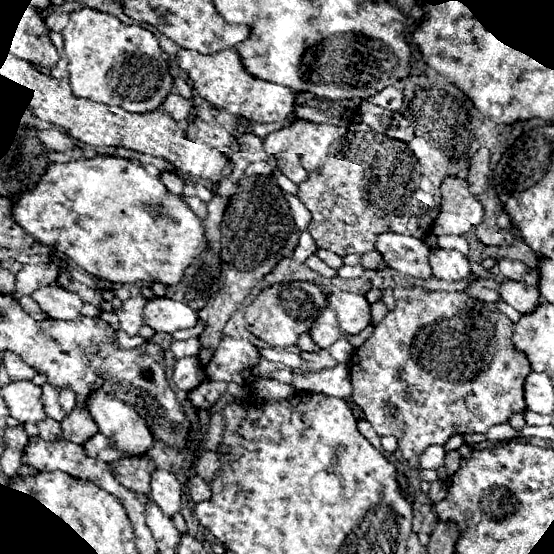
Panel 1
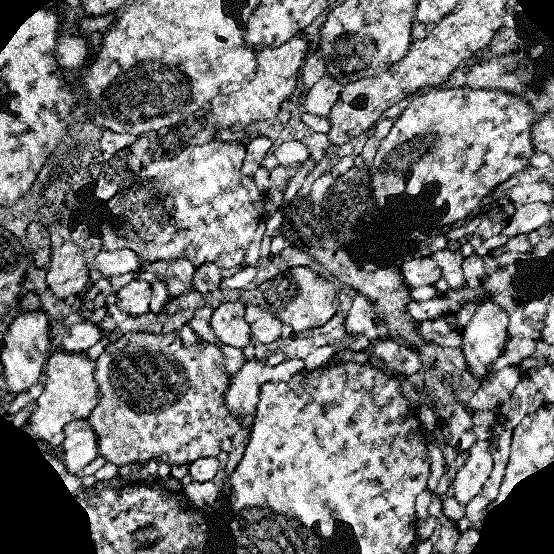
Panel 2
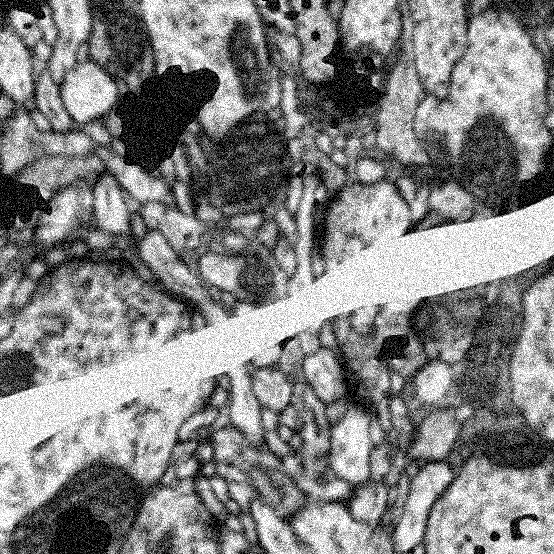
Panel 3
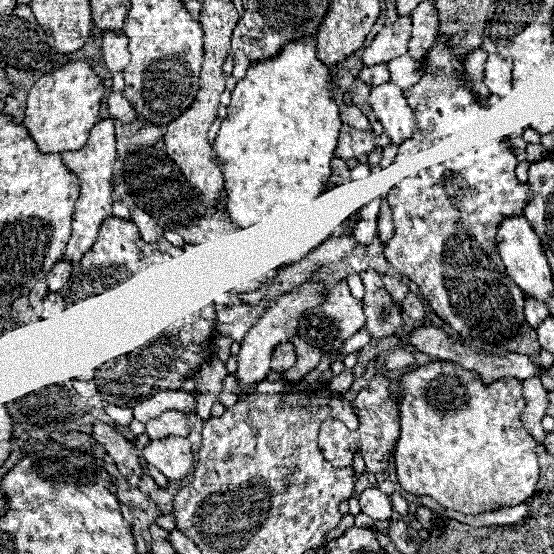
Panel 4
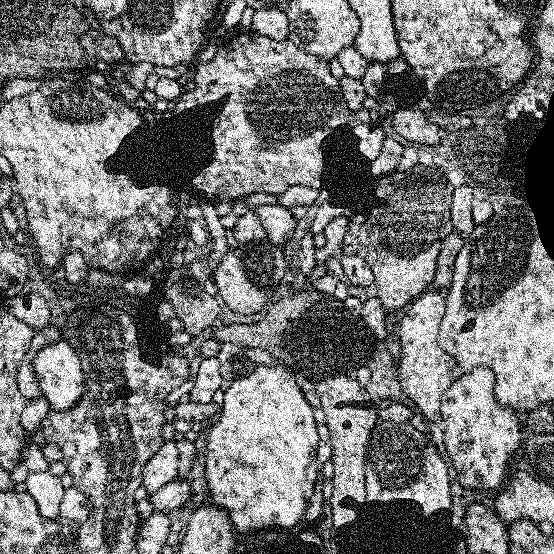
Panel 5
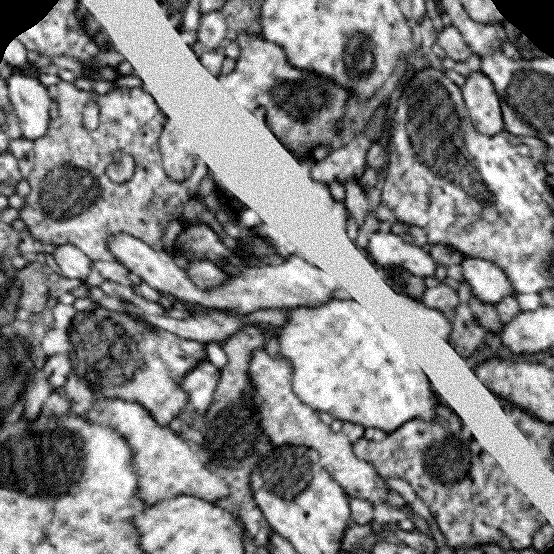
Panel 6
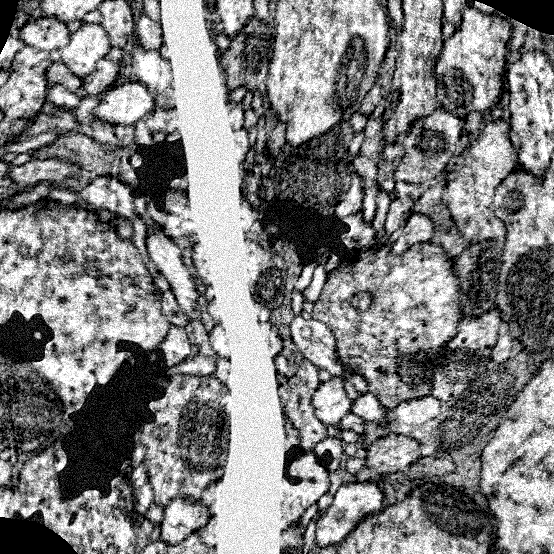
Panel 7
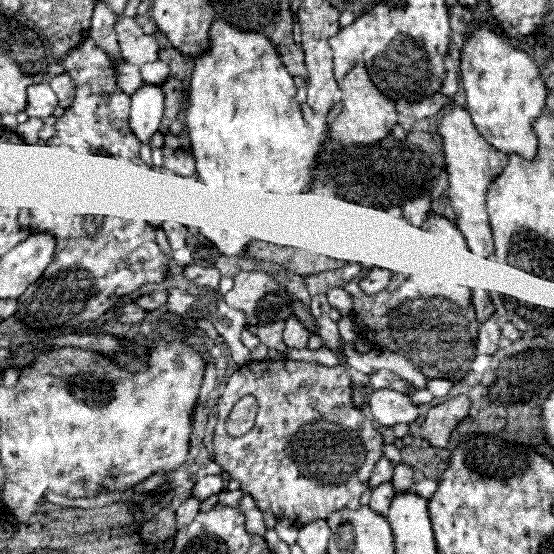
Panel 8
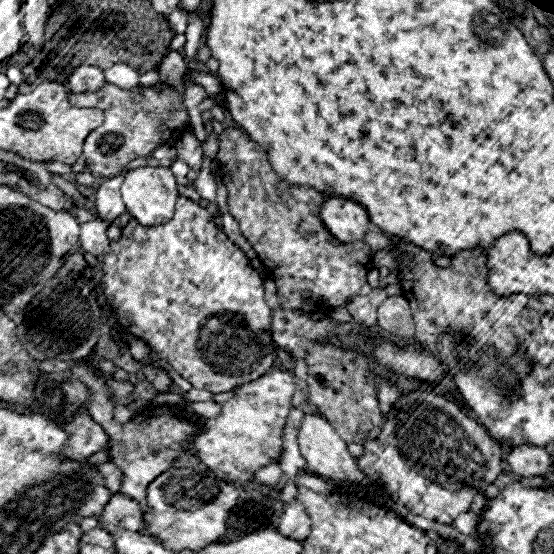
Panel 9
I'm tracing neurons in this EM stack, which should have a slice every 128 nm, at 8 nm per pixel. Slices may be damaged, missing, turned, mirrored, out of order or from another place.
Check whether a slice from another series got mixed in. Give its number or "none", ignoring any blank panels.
9

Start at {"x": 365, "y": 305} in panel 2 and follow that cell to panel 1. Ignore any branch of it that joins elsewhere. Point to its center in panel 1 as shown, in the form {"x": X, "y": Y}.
{"x": 232, "y": 355}

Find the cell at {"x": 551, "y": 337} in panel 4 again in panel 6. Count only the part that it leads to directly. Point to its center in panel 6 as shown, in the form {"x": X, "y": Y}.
{"x": 455, "y": 47}

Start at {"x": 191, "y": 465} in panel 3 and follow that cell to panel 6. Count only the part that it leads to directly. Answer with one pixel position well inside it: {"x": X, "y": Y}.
{"x": 211, "y": 27}

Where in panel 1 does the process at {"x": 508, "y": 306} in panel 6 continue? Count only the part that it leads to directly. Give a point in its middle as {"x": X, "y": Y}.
{"x": 29, "y": 278}

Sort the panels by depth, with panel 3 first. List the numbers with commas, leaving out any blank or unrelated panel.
3, 7, 2, 1, 5, 8, 4, 6

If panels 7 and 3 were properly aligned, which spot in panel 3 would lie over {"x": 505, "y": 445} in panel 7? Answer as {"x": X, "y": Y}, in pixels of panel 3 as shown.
{"x": 538, "y": 383}

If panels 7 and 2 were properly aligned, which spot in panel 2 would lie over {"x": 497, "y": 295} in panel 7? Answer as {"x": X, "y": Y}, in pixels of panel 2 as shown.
{"x": 175, "y": 121}

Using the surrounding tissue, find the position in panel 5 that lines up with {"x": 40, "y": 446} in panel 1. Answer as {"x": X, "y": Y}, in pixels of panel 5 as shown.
{"x": 12, "y": 458}

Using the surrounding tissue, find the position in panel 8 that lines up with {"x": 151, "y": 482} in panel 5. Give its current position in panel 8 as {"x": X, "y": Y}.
{"x": 131, "y": 86}

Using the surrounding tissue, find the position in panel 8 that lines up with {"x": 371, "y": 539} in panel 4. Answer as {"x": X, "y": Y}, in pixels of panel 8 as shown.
{"x": 203, "y": 526}

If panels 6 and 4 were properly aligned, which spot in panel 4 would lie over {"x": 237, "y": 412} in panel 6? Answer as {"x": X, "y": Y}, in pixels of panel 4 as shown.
{"x": 154, "y": 190}

